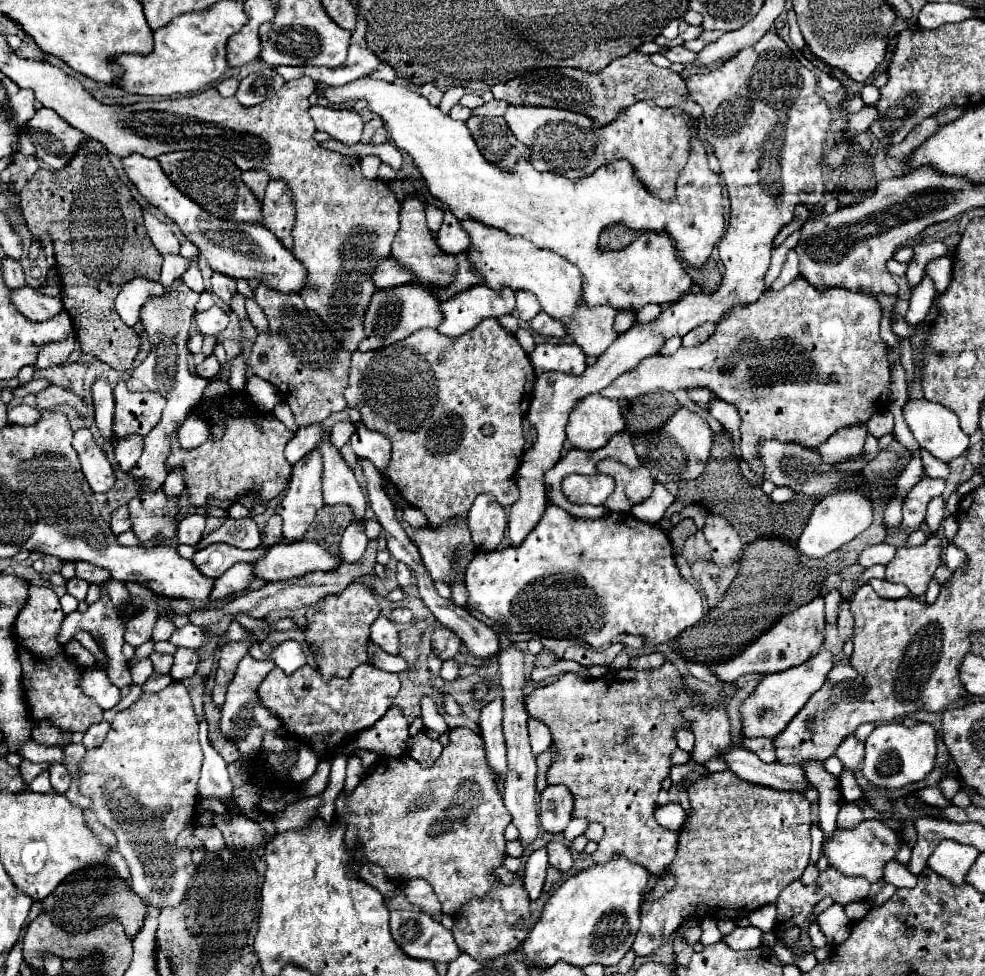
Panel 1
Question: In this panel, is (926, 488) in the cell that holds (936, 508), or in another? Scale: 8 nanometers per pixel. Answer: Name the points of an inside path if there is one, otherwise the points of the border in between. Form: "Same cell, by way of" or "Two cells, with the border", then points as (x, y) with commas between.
Two cells, with the border (925, 522), (926, 510), (929, 501), (933, 497), (941, 496)

